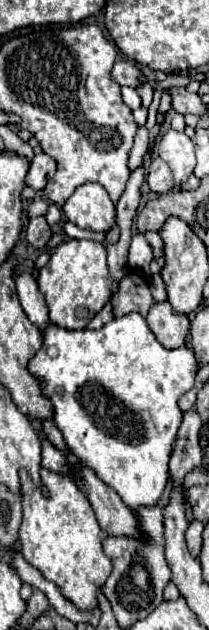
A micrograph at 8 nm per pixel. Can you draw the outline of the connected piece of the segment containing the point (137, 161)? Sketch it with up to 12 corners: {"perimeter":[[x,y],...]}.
{"perimeter":[[137,129],[135,145],[131,149],[129,167],[141,165],[147,149],[147,129]]}

